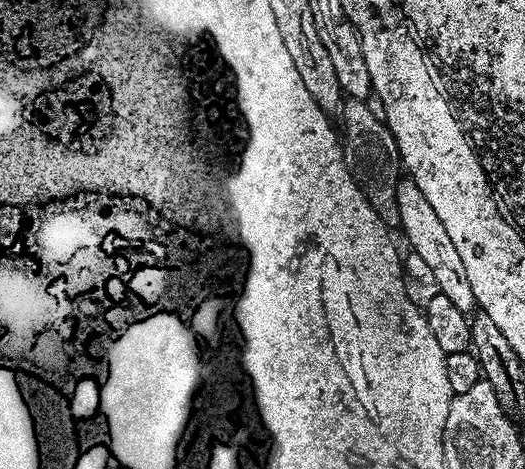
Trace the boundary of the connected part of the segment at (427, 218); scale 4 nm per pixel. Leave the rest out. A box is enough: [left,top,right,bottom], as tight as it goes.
[394,180,476,315]

